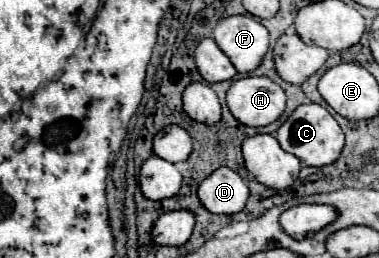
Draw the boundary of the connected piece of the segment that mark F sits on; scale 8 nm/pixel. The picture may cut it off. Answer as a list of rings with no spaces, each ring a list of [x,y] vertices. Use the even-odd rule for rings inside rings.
[[[251,16],[223,18],[213,30],[213,40],[241,74],[255,70],[269,48],[267,28]]]

